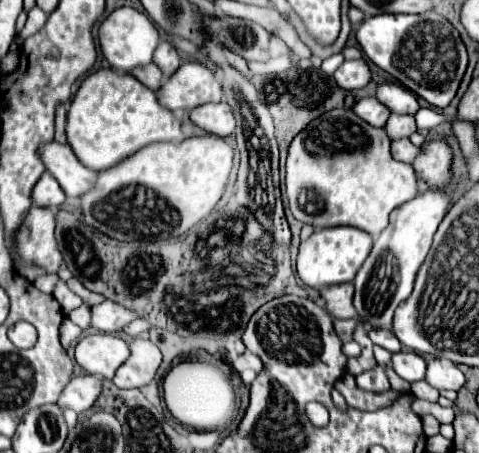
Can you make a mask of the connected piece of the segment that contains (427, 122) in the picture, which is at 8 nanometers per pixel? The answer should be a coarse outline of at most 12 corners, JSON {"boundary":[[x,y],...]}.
{"boundary":[[421,107],[417,111],[417,127],[433,129],[441,123],[441,113]]}

